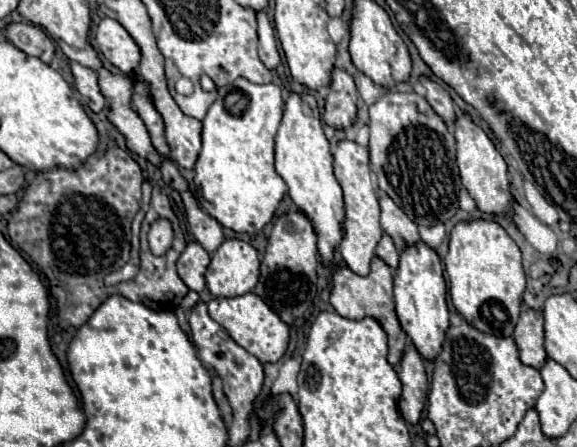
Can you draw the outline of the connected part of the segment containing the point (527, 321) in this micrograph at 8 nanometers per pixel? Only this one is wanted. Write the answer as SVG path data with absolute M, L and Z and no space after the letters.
M525 308L519 316L513 338L519 348L521 362L525 362L527 366L533 366L533 368L541 368L547 358L547 352L543 346L543 338L545 338L543 312Z

